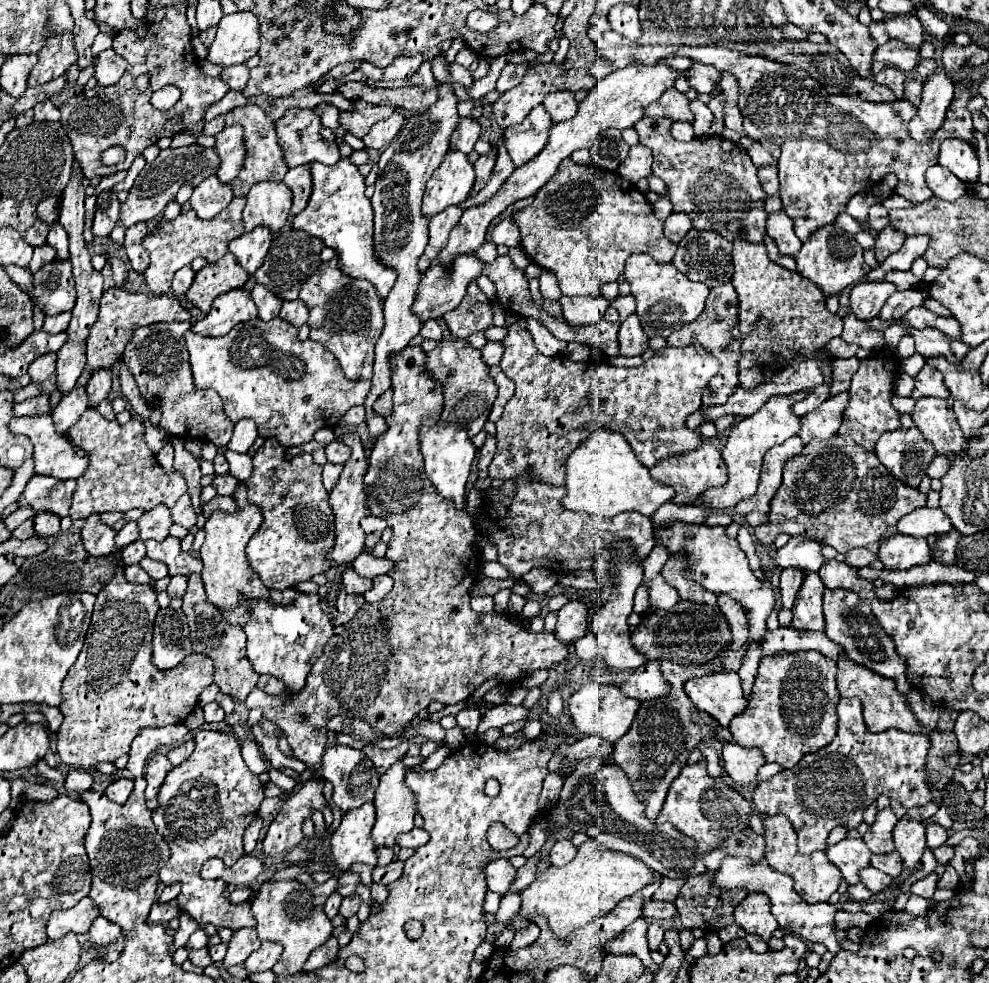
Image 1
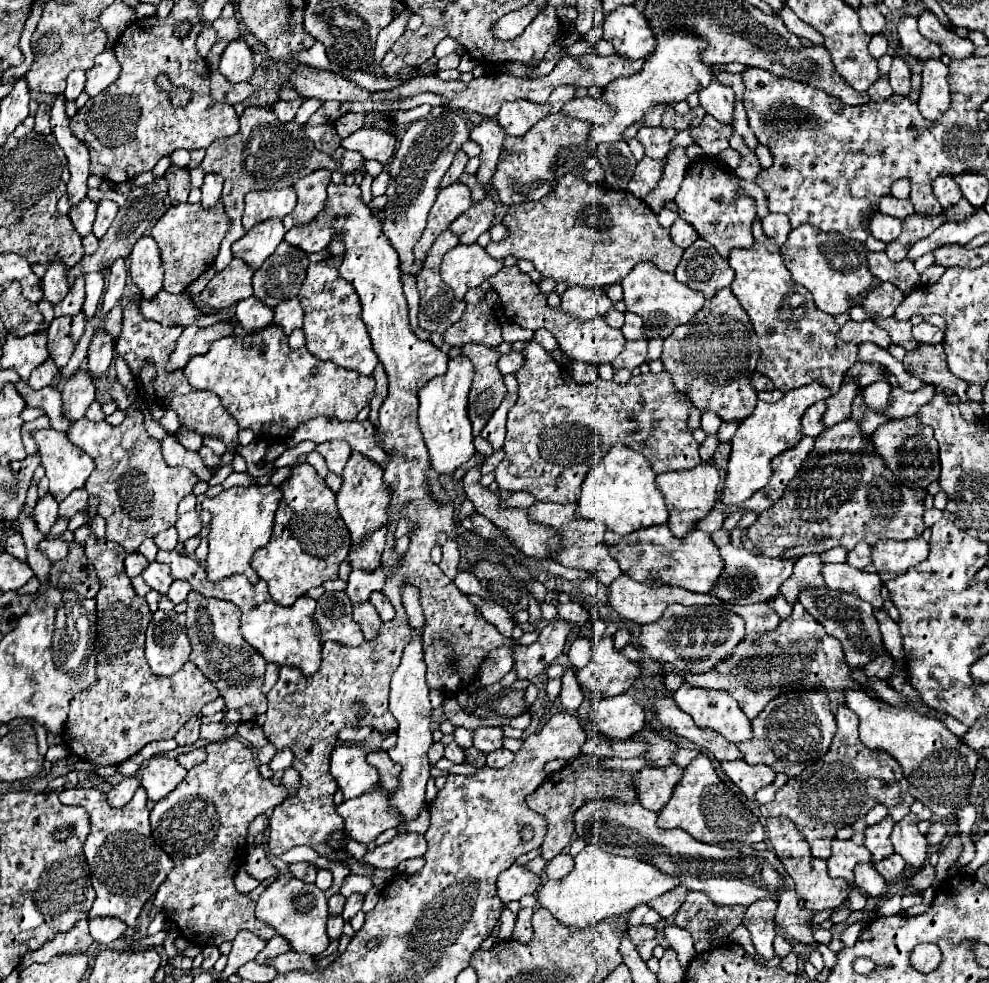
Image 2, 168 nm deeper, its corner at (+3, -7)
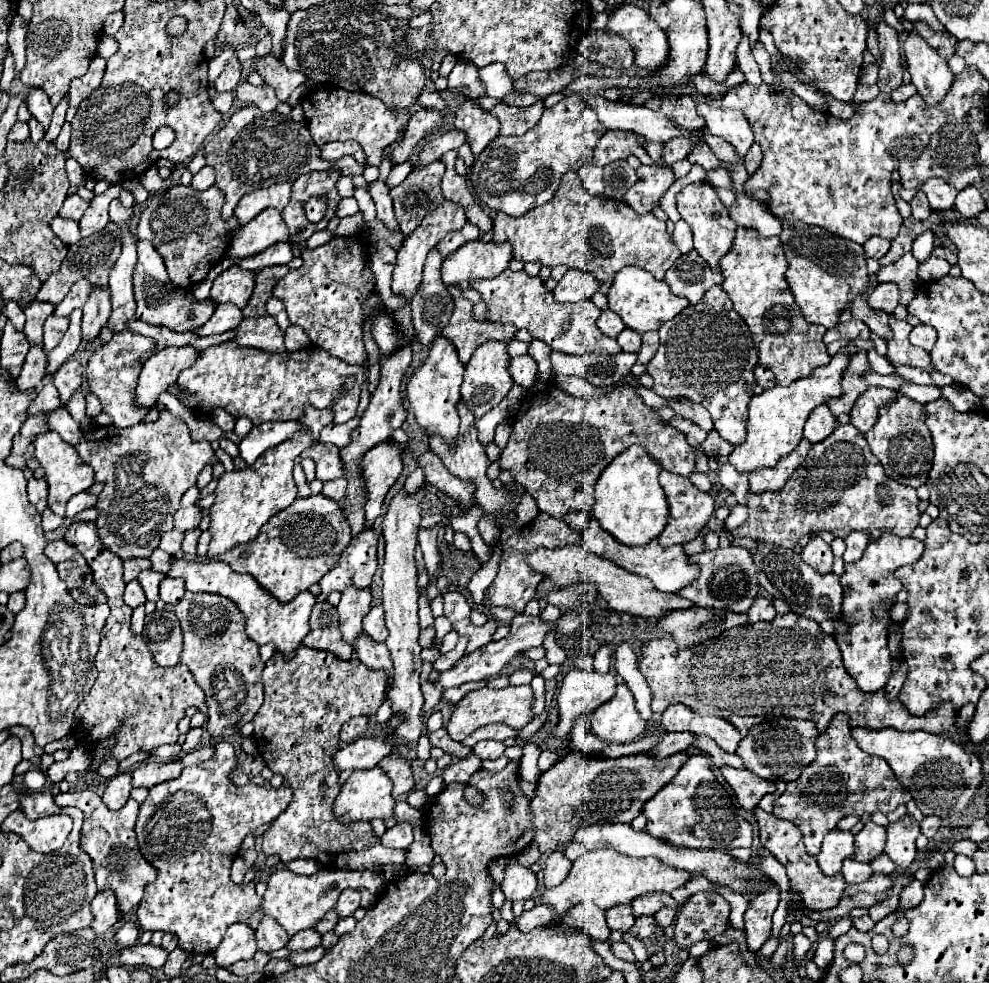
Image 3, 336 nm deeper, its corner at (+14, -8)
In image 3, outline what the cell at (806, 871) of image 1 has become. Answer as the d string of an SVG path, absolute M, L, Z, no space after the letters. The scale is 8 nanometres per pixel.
M755 809L755 817L757 817L757 823L759 823L761 845L785 865L787 877L791 881L791 889L801 899L801 907L807 909L807 911L833 909L839 903L839 899L843 895L843 887L845 887L845 879L841 877L841 873L833 875L833 877L827 877L827 875L821 873L821 869L817 867L815 857L811 857L805 851L801 831L793 823L789 823L785 819L779 819L773 813L765 813L763 809Z

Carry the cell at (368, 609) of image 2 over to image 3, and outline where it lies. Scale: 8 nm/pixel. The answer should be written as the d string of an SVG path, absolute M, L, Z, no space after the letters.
M365 633L357 635L355 641L355 651L357 657L369 667L369 669L385 669L389 673L389 679L393 677L391 669L391 659L389 659L389 649L385 647L383 641L373 641Z

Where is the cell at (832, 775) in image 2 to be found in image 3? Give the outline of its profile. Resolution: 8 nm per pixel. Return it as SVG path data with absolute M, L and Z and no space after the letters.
M839 713L831 719L825 733L817 739L817 759L803 769L797 781L787 783L785 793L775 799L773 813L781 819L795 823L801 833L809 855L817 855L823 837L835 829L837 821L847 815L861 817L863 813L889 813L897 805L907 803L909 791L901 787L889 769L887 761L863 753L849 733L849 719Z

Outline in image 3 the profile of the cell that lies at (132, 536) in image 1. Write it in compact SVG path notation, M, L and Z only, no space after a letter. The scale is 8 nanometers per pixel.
M155 549L151 555L149 555L149 561L151 561L151 569L153 571L163 571L167 573L169 571L169 553L161 551L161 549Z

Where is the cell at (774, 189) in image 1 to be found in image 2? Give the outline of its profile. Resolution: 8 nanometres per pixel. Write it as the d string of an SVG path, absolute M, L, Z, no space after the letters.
M732 134L732 138L730 138L730 148L740 154L740 166L734 170L736 176L740 176L742 180L754 182L756 176L760 174L760 162L758 162L756 154L744 144L742 136L736 136L736 134Z

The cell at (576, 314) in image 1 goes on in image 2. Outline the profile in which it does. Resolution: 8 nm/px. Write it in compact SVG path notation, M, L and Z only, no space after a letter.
M568 288L562 294L562 310L580 318L590 320L594 316L604 316L612 308L612 300L604 290L588 290L588 288Z

